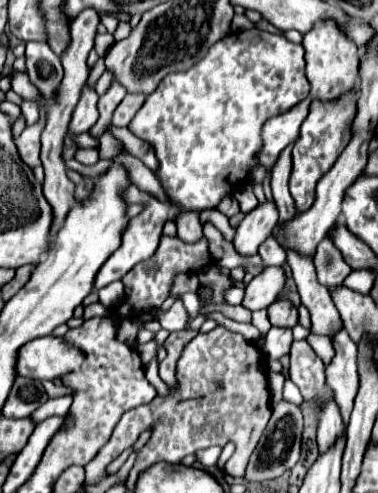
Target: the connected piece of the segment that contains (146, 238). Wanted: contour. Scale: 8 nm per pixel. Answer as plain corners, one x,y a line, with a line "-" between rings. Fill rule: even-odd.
241,30
231,32
229,36
221,38
217,46
211,46
207,56
193,64
185,72
169,74
161,80
157,90
147,96
145,104
137,112
137,116
129,122
129,130
139,136
141,140
149,142
155,150
155,156
159,160
159,168
155,176
159,178
163,192
167,196
165,202
159,198
139,190
137,186
129,186
123,190
121,198
125,198
127,204
141,204
143,210
135,218
129,220
129,226
121,234
121,246
117,252
109,256
109,262
101,266
95,282
95,290
111,284
113,280
121,280
125,272
129,272
135,264
147,260
157,250
161,232
165,222
175,222
181,210
205,210
215,208
225,196
235,192
239,186
243,186
253,168
259,164
257,154
261,152
263,140
261,140
261,128
263,124
277,116
287,112
291,106
299,104
309,96
309,80
305,78
305,50
301,44
289,42
285,36
261,32
261,30

